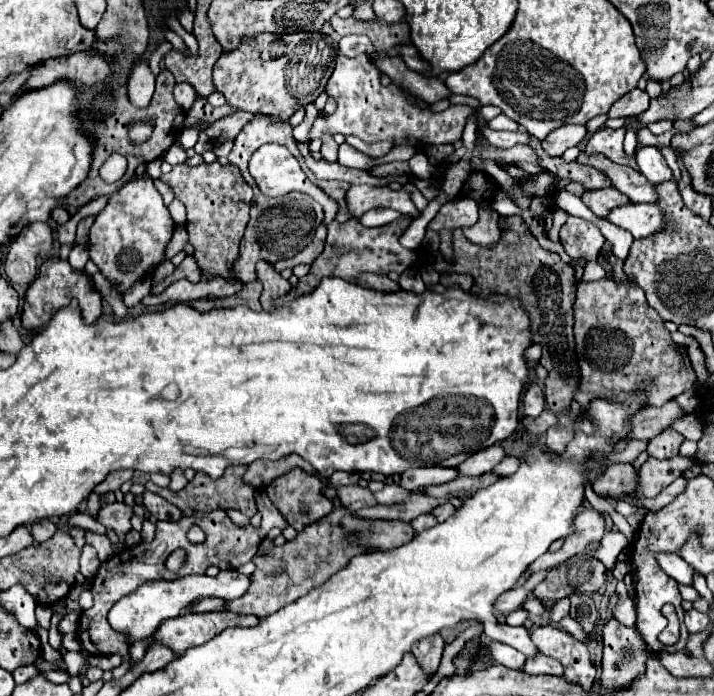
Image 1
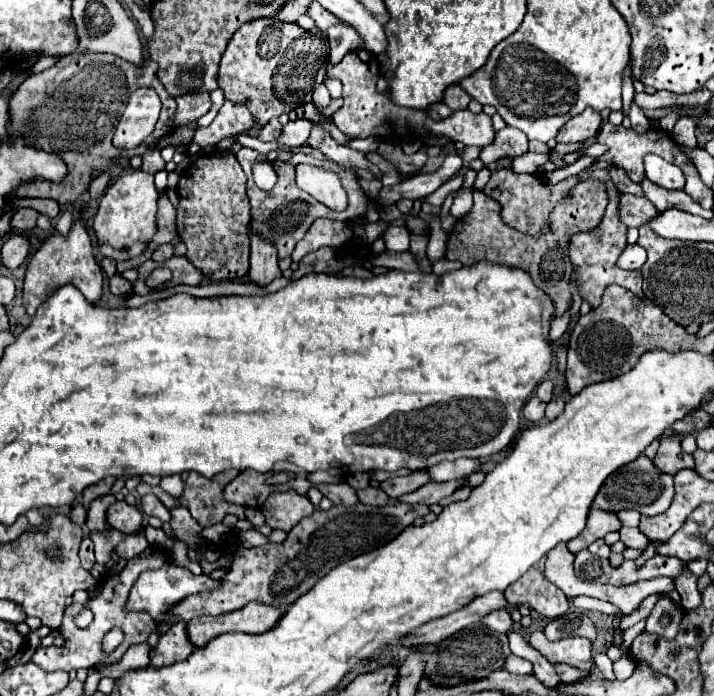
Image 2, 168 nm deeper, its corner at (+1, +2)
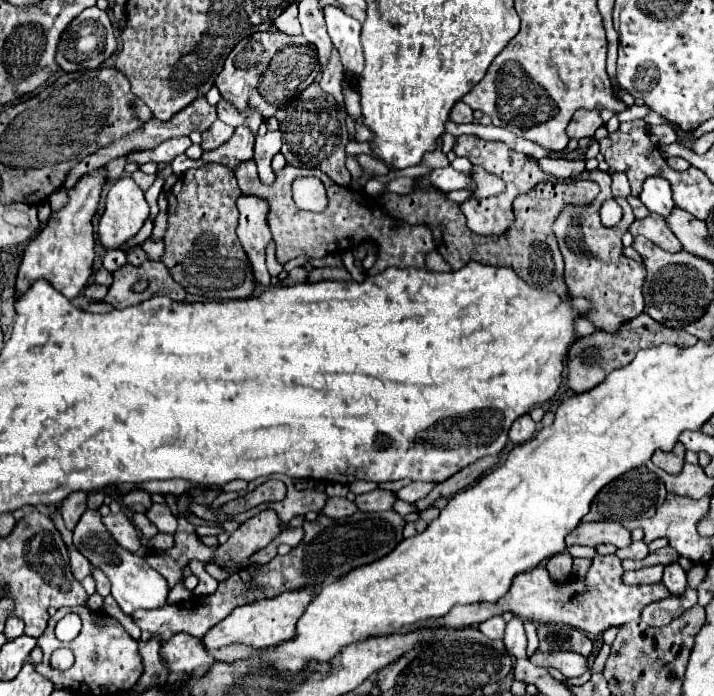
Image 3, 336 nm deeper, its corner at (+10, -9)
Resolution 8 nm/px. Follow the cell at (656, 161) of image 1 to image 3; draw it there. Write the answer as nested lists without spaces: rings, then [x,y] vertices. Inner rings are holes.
[[[648,177],[644,181],[640,199],[652,213],[658,213],[658,215],[668,215],[674,207],[672,189],[664,177]]]

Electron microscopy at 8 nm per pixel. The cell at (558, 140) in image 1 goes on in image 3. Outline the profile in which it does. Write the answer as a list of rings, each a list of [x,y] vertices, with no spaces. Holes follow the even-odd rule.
[[[580,109],[576,111],[576,115],[572,117],[572,123],[568,125],[568,139],[572,141],[580,141],[584,137],[592,139],[594,137],[594,131],[602,125],[602,119],[600,119],[600,113],[598,111],[586,111],[586,109]]]

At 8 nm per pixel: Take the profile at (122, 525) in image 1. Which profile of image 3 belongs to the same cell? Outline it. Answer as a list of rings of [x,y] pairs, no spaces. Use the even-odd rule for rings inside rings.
[[[110,513],[108,517],[102,517],[102,523],[106,525],[106,529],[110,531],[110,535],[116,539],[116,543],[132,553],[136,553],[140,549],[140,533],[136,531],[136,527],[132,525],[132,521],[128,519],[126,513]]]

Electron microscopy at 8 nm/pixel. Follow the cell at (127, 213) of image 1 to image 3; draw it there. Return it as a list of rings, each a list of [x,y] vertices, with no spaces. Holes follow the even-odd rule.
[[[130,177],[118,179],[106,195],[106,207],[98,221],[98,239],[102,247],[120,249],[134,239],[148,215],[150,209],[144,191]]]

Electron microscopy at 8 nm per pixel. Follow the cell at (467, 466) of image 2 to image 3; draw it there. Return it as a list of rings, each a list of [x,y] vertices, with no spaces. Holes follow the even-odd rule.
[[[414,481],[408,487],[396,491],[396,497],[398,499],[404,499],[408,503],[414,503],[418,499],[424,499],[424,495],[428,495],[428,491],[432,491],[432,487],[436,487],[436,483],[420,483],[420,481]]]

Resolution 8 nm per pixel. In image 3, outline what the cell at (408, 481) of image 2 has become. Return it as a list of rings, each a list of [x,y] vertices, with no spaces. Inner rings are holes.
[[[374,489],[370,493],[356,497],[356,505],[360,511],[388,511],[394,507],[394,503],[396,503],[396,493],[384,489]]]

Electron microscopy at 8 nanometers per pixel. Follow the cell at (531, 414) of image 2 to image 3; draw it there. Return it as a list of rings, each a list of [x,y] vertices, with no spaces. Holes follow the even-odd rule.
[[[522,415],[512,423],[508,437],[512,443],[524,443],[524,441],[532,439],[534,433],[536,433],[536,423],[532,421],[530,415]]]

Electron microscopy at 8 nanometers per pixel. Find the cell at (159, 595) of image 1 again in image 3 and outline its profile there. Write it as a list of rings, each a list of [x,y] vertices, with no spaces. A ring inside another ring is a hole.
[[[88,509],[78,525],[74,527],[74,547],[96,567],[100,567],[106,577],[112,583],[112,597],[116,599],[116,603],[120,605],[120,609],[126,615],[132,615],[136,609],[156,609],[162,605],[168,605],[168,593],[170,587],[166,583],[166,579],[154,571],[152,567],[148,567],[148,563],[144,561],[144,557],[140,557],[138,553],[126,551],[124,547],[120,547],[112,535],[108,533],[108,529],[102,525],[100,521],[100,511],[92,511]]]

